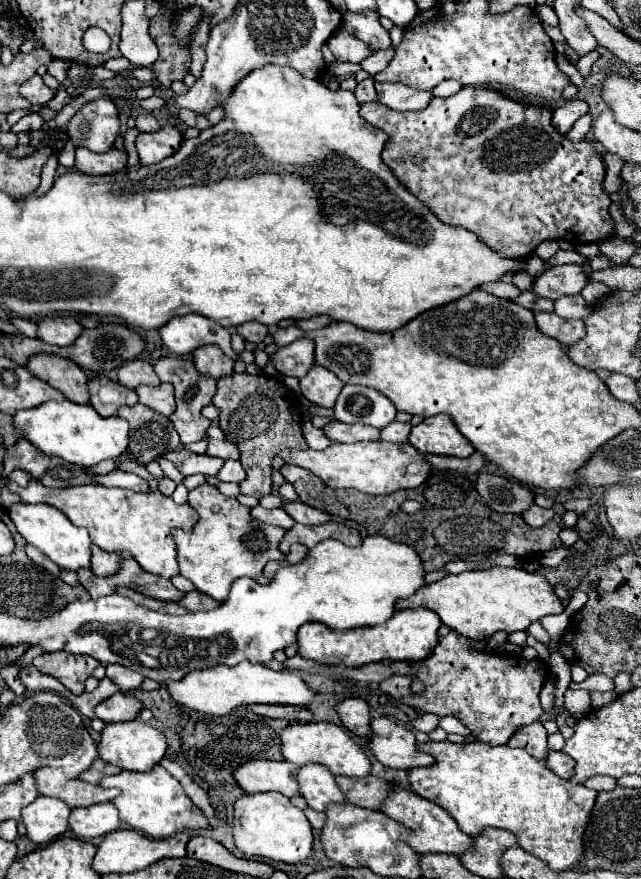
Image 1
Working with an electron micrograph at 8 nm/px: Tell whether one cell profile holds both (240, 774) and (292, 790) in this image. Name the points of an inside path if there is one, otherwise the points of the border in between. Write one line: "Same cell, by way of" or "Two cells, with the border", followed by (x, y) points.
Same cell, by way of (266, 777)

